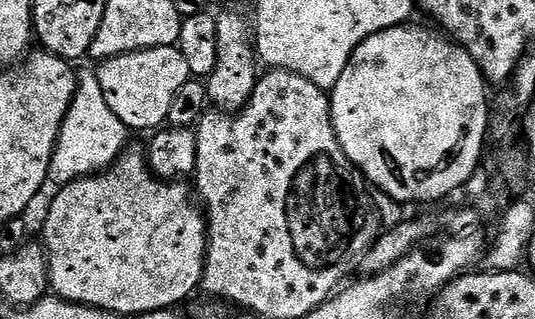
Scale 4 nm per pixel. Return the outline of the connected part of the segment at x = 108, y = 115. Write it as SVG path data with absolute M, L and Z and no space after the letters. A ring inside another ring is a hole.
M81 67L77 73L77 88L71 109L60 128L56 148L52 152L49 180L55 186L70 184L85 176L102 173L118 159L126 149L129 129L119 121L103 95L96 71Z

